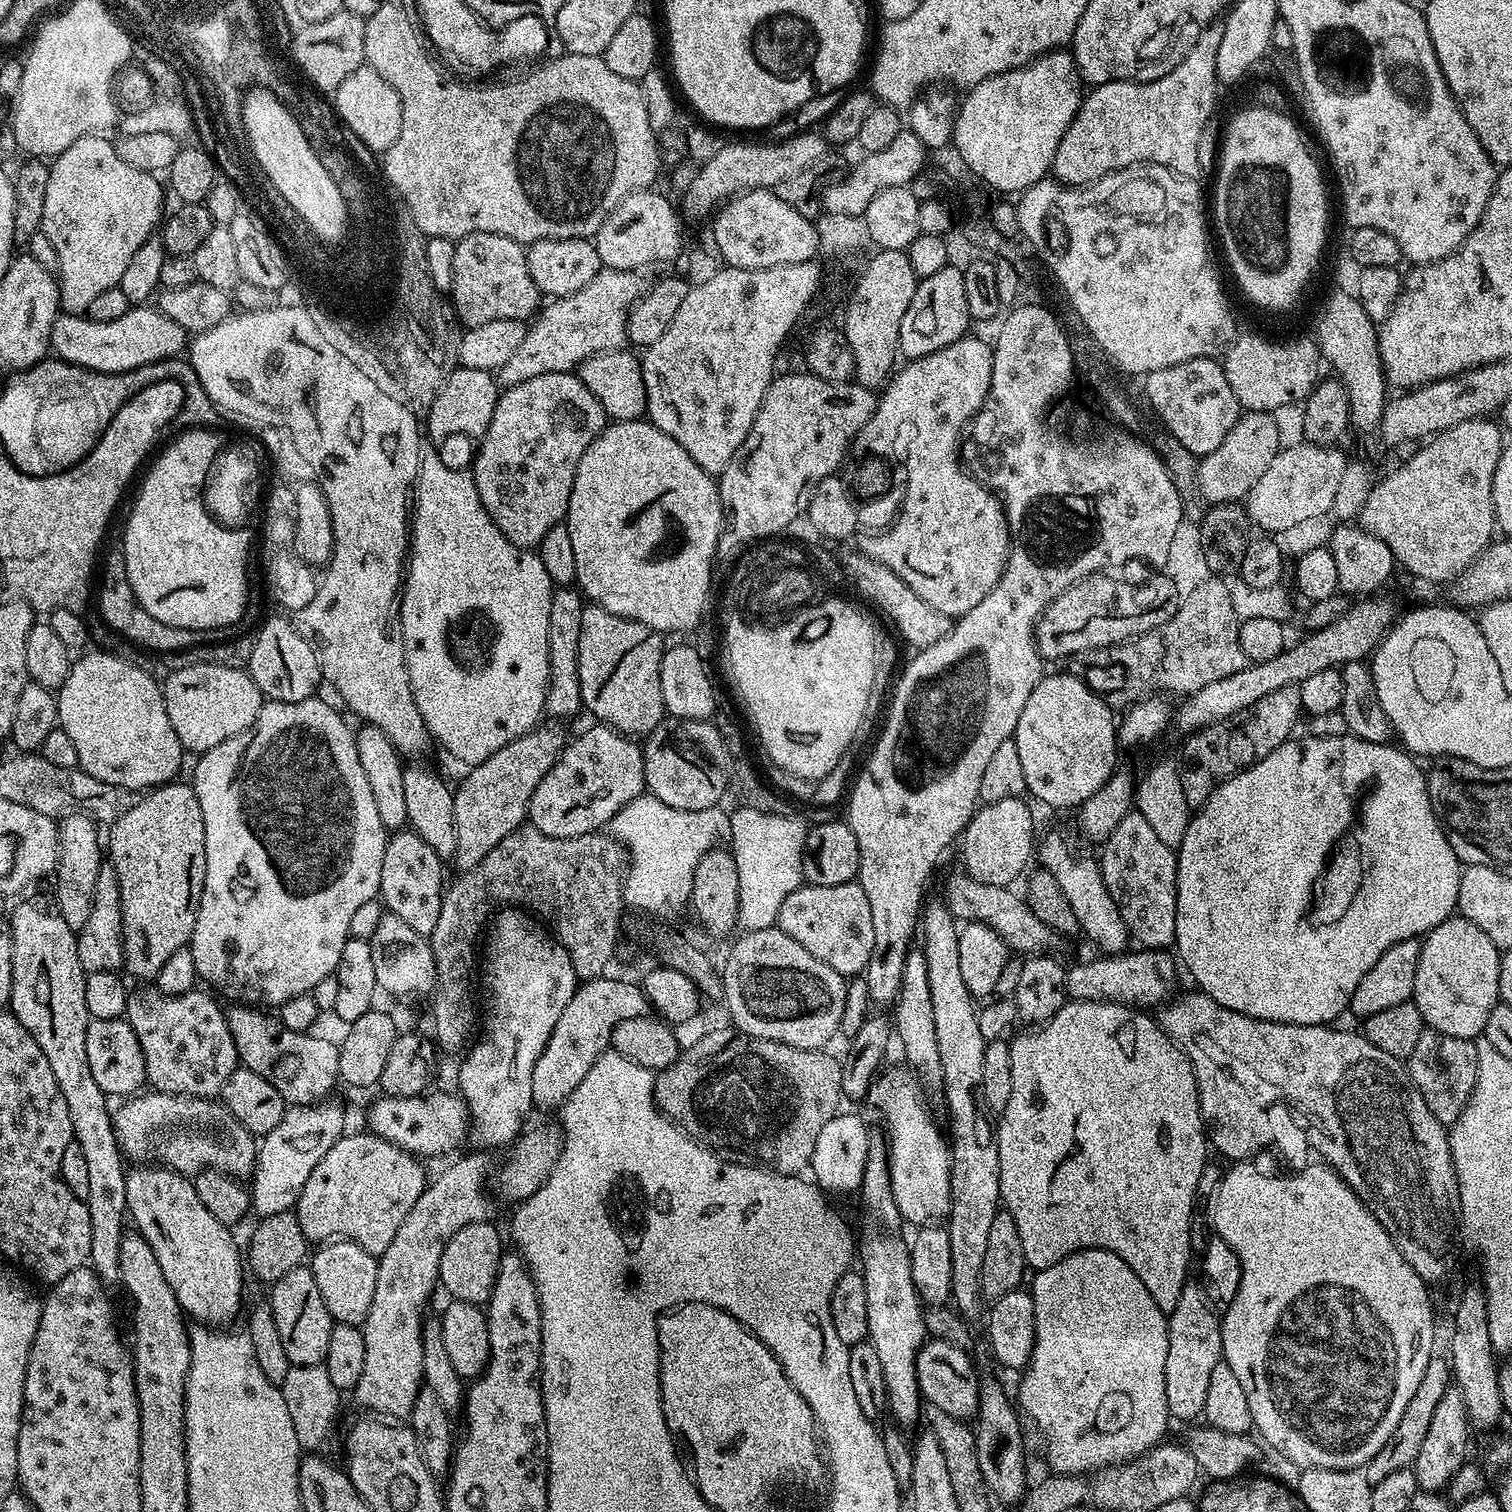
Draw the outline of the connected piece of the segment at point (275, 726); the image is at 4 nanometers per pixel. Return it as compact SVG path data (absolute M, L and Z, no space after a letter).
M309 698L302 702L268 700L261 703L256 721L245 732L238 733L234 738L226 738L226 742L203 753L197 759L200 761L190 777L198 806L202 806L206 842L206 878L198 906L198 918L194 922L190 951L197 977L203 983L205 980L209 989L217 988L212 990L219 993L225 1001L232 1000L228 1002L239 1002L244 1006L279 1006L292 998L309 995L312 988L322 982L322 978L333 975L340 965L342 950L350 939L348 931L354 913L364 903L375 900L380 895L382 854L386 850L389 833L382 826L382 818L378 818L370 782L366 782L362 762L358 762L356 732L348 729L347 722L326 701L320 699Z

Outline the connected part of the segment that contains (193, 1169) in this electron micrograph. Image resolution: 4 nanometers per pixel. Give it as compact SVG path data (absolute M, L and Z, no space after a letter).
M148 1090L121 1104L124 1105L112 1112L112 1129L125 1161L140 1166L163 1166L181 1174L205 1172L207 1168L237 1178L255 1173L257 1137L219 1099Z

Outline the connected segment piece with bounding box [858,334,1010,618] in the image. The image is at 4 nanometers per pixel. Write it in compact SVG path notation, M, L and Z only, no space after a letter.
M965 334L958 342L934 354L907 361L903 365L905 368L901 367L879 393L876 416L880 418L873 419L870 428L888 436L871 437L870 443L877 450L903 452L912 478L924 484L924 492L905 491L902 511L896 519L879 534L866 534L870 536L862 537L858 544L859 551L865 556L898 574L898 578L902 578L922 602L950 618L965 616L982 602L982 598L986 598L986 594L990 594L990 590L994 590L1004 572L1010 547L1008 515L1000 497L973 478L958 455L962 429L983 406L992 385L992 344L972 335Z

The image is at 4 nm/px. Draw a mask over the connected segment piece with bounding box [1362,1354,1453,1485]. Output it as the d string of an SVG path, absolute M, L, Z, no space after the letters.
M1433 1354L1426 1366L1426 1374L1422 1374L1422 1382L1418 1382L1418 1390L1414 1390L1406 1410L1402 1410L1402 1418L1398 1421L1398 1426L1394 1426L1394 1434L1386 1442L1386 1446L1382 1446L1382 1450L1378 1450L1378 1454L1374 1454L1374 1458L1370 1458L1370 1462L1363 1467L1362 1471L1368 1484L1382 1482L1382 1478L1388 1477L1389 1474L1395 1474L1397 1470L1412 1468L1415 1465L1418 1450L1422 1450L1422 1438L1426 1438L1438 1401L1441 1400L1442 1394L1446 1394L1452 1383L1452 1366L1449 1357Z

